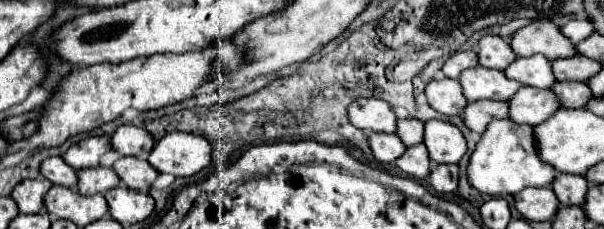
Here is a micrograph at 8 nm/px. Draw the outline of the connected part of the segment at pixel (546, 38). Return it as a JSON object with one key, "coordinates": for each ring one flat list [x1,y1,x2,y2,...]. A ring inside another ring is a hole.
{"coordinates":[[534,20,532,24,516,30,510,48,518,58,544,54,548,60,574,56,574,44,550,20]]}

